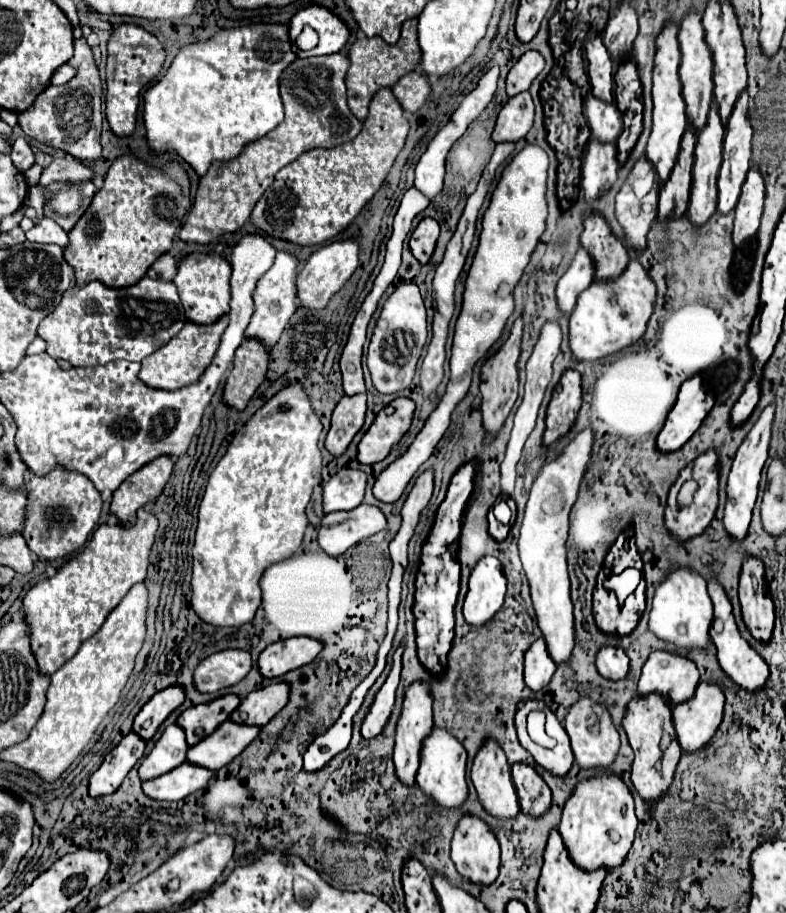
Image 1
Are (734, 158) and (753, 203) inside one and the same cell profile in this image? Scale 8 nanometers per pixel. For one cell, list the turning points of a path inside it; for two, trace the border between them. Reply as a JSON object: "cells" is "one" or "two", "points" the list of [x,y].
{"cells":"two","points":[[734,212],[743,183],[752,164]]}

